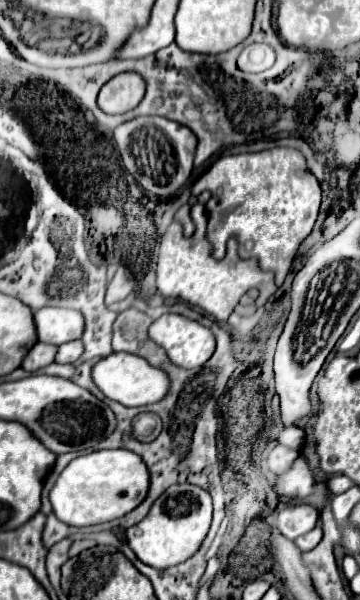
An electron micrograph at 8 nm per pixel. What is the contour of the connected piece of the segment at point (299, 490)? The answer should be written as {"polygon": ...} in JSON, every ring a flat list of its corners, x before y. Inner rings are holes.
{"polygon":[[298,457,286,473,278,475,278,481,272,489,280,499,308,499,316,493,314,485,316,481,308,461,304,457]]}

